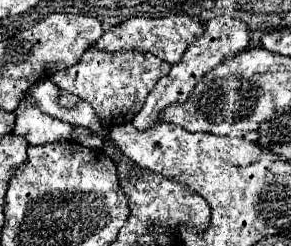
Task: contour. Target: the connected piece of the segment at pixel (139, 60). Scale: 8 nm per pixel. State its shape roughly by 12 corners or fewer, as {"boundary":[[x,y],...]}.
{"boundary":[[89,47],[51,79],[105,127],[133,121],[169,63]]}

